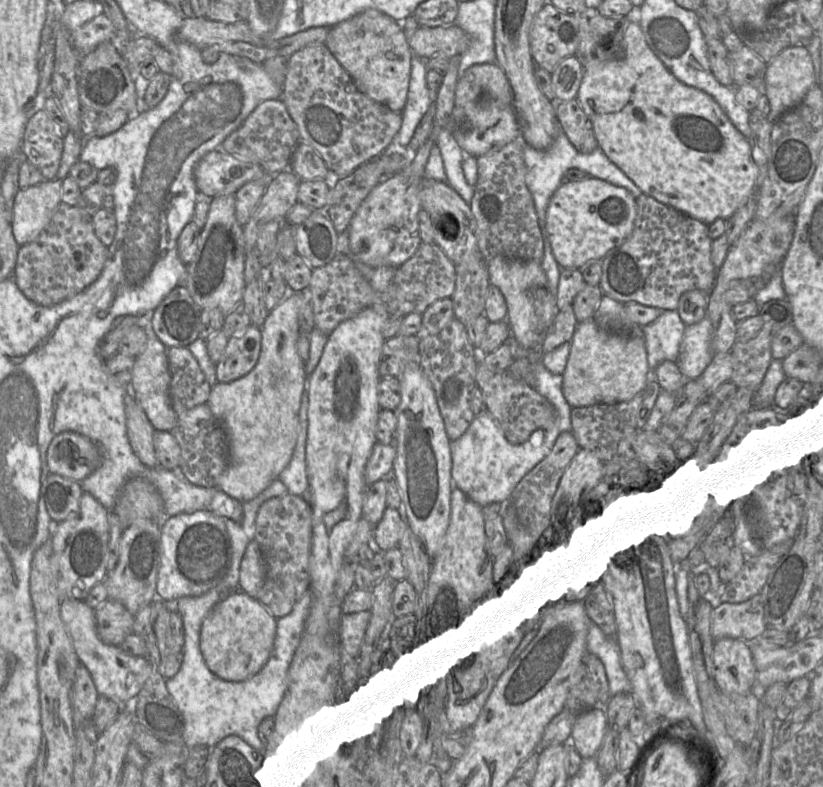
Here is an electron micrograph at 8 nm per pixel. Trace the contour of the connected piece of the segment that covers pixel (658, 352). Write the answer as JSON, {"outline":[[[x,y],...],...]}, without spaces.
{"outline":[[[664,311],[652,324],[642,327],[646,341],[649,365],[652,369],[665,361],[675,363],[685,377],[685,332],[688,325],[677,311]]]}

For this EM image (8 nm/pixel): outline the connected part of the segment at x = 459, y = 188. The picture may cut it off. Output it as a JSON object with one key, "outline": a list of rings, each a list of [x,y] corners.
{"outline":[[[443,128],[439,133],[436,133],[436,145],[431,149],[428,163],[430,163],[432,154],[437,151],[437,147],[443,160],[446,182],[470,205],[475,188],[469,185],[465,179],[462,169],[464,152],[449,128]]]}

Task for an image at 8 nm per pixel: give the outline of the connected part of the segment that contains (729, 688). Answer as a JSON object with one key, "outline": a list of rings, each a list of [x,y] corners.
{"outline":[[[729,637],[715,640],[712,661],[714,681],[720,692],[750,691],[755,682],[755,666],[747,642]]]}

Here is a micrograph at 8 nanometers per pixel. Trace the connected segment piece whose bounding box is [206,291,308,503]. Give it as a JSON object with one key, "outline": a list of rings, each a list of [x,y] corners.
{"outline":[[[306,291],[289,292],[269,312],[261,328],[261,352],[255,367],[240,379],[216,383],[206,402],[224,428],[229,445],[229,462],[217,489],[241,503],[254,499],[278,478],[296,446],[301,397],[308,377],[297,351],[298,312],[306,300]]]}

